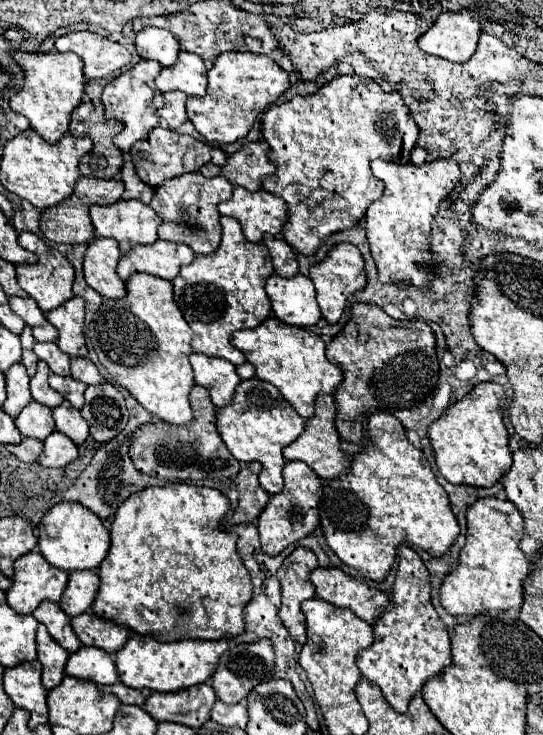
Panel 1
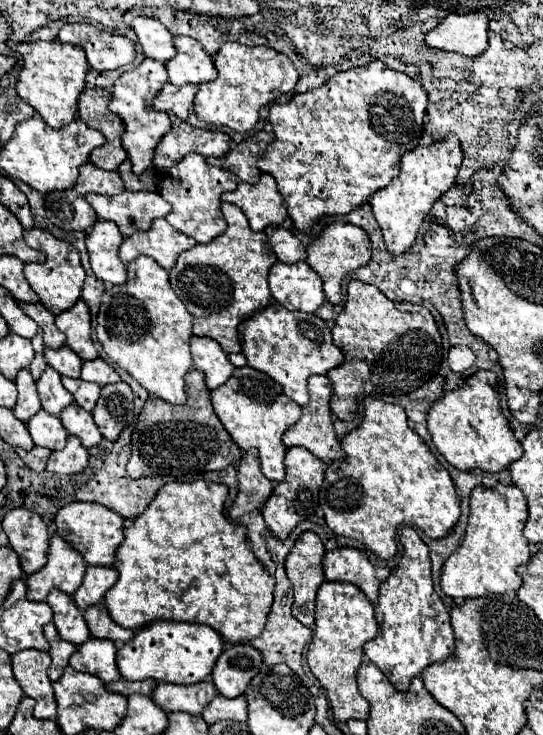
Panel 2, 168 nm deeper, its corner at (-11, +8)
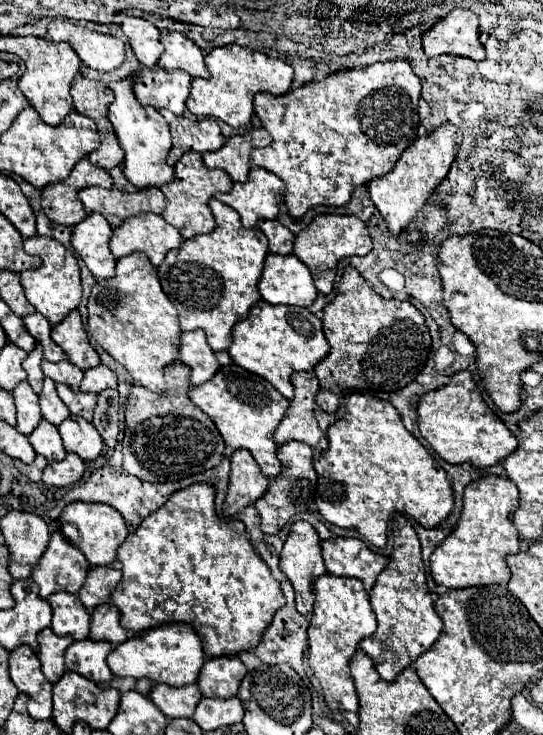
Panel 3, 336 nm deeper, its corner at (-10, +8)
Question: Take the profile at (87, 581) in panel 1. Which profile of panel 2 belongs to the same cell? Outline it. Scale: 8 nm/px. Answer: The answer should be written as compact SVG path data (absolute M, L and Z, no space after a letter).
M87 566L83 584L73 594L75 604L85 610L103 600L105 592L115 584L117 570L113 566Z

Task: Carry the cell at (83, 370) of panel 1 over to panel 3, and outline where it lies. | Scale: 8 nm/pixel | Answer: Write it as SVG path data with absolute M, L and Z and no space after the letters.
M100 364L98 368L92 368L92 370L84 372L84 380L80 384L80 392L100 394L106 388L116 388L116 374L110 368Z

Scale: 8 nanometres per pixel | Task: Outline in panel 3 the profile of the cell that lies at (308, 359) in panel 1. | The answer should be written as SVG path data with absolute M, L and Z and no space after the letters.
M264 300L256 302L250 308L248 318L234 326L232 344L228 348L234 364L262 376L288 400L294 396L290 372L312 370L314 364L326 358L326 352L330 352L330 346L324 338L320 318L316 318L308 308L272 306Z

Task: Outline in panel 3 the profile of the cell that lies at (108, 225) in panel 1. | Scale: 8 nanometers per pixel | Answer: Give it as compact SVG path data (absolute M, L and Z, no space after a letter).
M82 188L78 192L78 198L88 212L100 212L110 222L110 226L118 226L122 220L138 216L142 212L160 214L166 206L166 196L160 188L146 188L132 194L118 188Z

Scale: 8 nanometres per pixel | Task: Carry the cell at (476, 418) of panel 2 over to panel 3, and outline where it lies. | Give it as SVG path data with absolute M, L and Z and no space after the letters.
M468 370L450 376L450 382L438 390L426 392L418 402L418 426L422 438L434 448L434 452L448 464L470 462L476 468L494 466L518 448L514 434L492 412L480 414L480 406L486 406L480 388L476 386Z

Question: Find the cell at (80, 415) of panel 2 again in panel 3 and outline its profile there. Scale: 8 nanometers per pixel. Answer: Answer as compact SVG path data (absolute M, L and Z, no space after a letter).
M70 416L58 426L58 432L64 440L66 452L78 454L84 462L90 462L100 456L104 444L102 444L102 438L98 436L96 428L90 422Z

